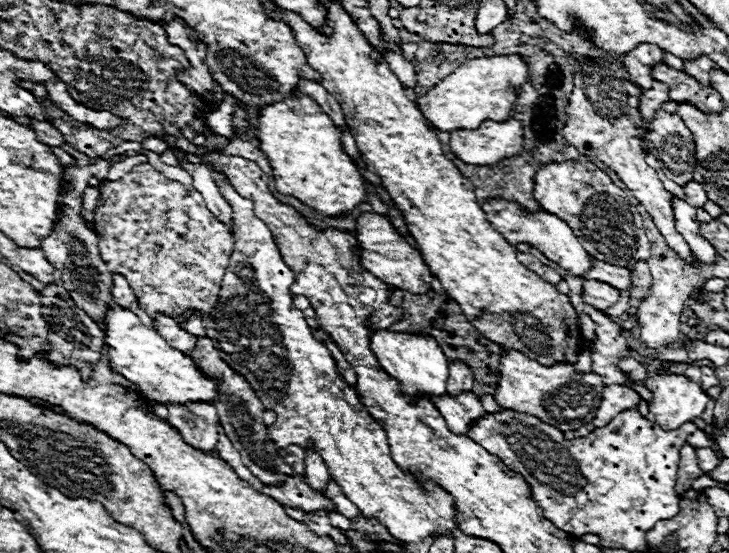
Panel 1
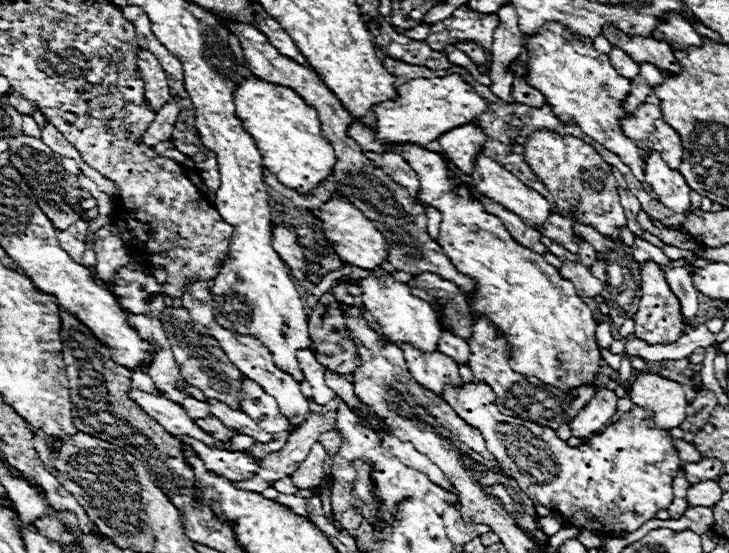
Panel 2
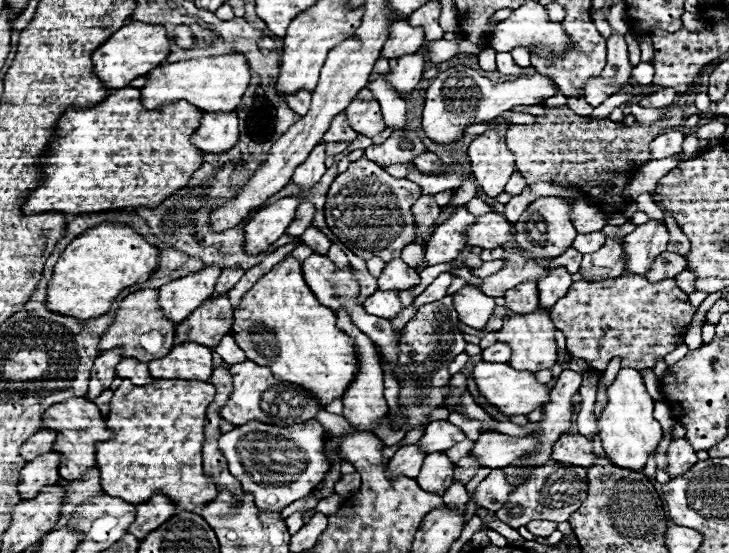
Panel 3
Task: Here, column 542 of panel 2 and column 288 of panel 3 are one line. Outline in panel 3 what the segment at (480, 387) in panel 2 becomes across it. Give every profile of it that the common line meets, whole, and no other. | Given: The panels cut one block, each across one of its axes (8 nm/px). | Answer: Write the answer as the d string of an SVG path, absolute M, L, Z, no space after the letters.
M316 420L296 426L272 426L262 422L248 422L220 436L220 452L226 456L230 472L238 478L244 490L254 496L256 508L264 512L284 510L296 500L308 496L328 472L324 456L324 442L328 434Z

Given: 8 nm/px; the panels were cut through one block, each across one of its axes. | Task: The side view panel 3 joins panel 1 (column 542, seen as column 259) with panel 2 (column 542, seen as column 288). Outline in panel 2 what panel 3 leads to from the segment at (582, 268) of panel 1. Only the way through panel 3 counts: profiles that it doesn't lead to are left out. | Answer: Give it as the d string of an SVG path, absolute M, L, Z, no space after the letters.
M478 154L474 172L470 176L472 176L474 186L476 186L478 192L486 194L488 198L492 198L498 204L502 204L508 210L512 210L516 216L520 216L524 220L524 224L528 224L528 226L542 226L546 222L546 218L550 214L550 204L536 190L528 188L524 182L520 182L512 172L508 172L504 166L500 166L492 158L488 158L484 154Z

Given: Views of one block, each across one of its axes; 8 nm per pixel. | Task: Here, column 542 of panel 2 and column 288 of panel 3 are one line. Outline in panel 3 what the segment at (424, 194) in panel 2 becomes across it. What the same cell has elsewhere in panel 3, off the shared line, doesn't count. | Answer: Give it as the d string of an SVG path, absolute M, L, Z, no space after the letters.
M292 256L276 264L246 292L234 310L232 336L248 360L264 366L274 364L274 378L312 390L320 398L320 406L342 400L348 382L352 382L352 374L356 374L356 348L352 338L336 326L336 312L320 304L306 286L300 262Z

